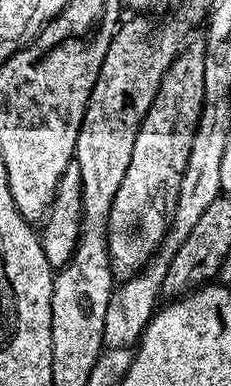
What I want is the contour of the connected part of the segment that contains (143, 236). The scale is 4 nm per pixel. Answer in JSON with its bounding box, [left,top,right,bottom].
[107,39,203,281]

